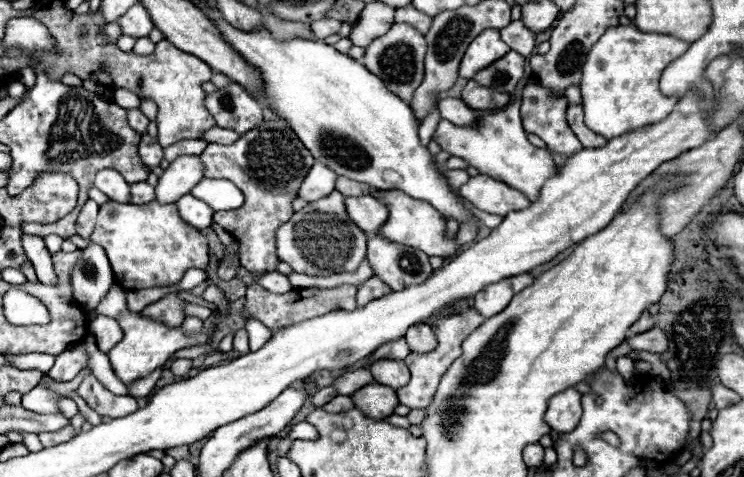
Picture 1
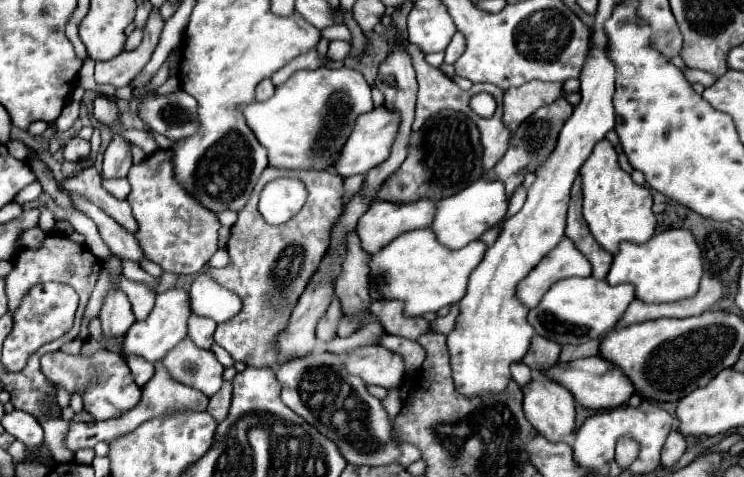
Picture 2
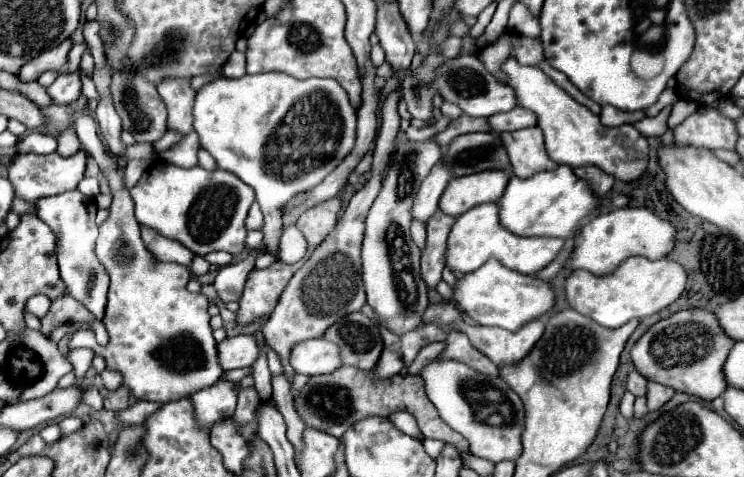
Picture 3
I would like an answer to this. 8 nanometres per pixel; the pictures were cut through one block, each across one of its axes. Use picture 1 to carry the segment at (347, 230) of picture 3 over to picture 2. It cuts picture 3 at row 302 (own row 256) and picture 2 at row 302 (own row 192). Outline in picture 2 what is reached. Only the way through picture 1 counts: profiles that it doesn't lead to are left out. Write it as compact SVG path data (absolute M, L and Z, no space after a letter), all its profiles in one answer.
M332 296L332 302L326 310L326 314L320 318L318 326L316 326L316 338L322 342L328 342L332 338L336 338L336 326L340 320L340 300L336 300L336 296Z

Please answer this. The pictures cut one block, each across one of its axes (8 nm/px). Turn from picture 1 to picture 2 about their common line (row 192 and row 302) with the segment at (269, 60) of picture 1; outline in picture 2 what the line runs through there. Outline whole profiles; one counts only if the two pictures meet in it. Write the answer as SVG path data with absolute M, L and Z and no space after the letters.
M420 228L400 234L384 250L374 254L370 268L382 270L382 274L374 278L378 278L378 290L386 300L404 300L406 316L422 316L438 312L440 308L456 304L464 298L468 276L484 258L486 248L488 246L482 240L476 240L460 250L450 250L436 240L432 228Z

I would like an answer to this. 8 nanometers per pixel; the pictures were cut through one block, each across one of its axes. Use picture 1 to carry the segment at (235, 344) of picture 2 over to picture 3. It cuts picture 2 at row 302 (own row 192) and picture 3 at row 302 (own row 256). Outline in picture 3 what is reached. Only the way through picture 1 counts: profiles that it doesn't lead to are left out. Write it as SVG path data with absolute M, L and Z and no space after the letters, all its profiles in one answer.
M302 260L296 264L272 262L268 268L254 268L248 274L244 294L240 298L238 322L248 324L252 320L260 320L262 316L270 314L280 298L280 292L286 288L288 280L294 276L296 268L300 268Z

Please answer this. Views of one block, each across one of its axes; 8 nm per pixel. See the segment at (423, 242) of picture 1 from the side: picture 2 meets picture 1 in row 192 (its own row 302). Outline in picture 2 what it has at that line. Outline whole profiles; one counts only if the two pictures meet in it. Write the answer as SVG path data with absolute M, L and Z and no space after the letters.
M378 300L370 304L372 308L372 316L376 316L376 320L382 324L382 328L388 334L396 334L408 340L418 340L418 336L422 336L424 332L432 332L430 322L424 320L422 316L412 318L412 316L404 316L404 304L400 304L400 300Z

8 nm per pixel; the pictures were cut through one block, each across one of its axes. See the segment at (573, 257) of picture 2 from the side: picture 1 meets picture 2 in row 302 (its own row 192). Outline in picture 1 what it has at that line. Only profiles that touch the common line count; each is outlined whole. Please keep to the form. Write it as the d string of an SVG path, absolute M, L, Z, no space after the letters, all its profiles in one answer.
M514 100L500 114L478 116L472 126L456 126L448 120L440 120L438 128L434 132L434 140L450 156L462 158L468 162L468 166L478 168L480 174L492 176L492 178L528 194L530 200L538 198L538 192L544 186L544 182L552 174L556 174L550 152L546 148L536 148L526 138L526 132L522 128L522 120L520 120L520 100Z

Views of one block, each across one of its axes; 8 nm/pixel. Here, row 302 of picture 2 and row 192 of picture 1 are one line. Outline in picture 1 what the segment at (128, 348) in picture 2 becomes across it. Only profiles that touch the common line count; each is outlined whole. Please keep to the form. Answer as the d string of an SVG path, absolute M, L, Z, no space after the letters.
M180 156L158 176L156 200L160 204L174 204L182 196L190 194L190 190L200 182L204 168L200 164L200 156Z

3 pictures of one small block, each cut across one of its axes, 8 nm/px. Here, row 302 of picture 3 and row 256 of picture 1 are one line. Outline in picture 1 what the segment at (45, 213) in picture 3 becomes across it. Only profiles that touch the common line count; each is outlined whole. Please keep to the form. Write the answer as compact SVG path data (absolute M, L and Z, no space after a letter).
M88 240L88 246L82 250L82 256L72 272L74 298L84 306L84 310L92 312L108 294L112 284L114 272L110 268L104 248Z

